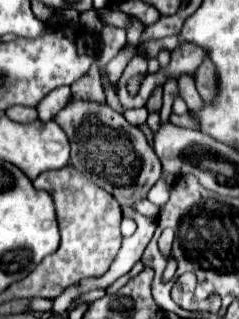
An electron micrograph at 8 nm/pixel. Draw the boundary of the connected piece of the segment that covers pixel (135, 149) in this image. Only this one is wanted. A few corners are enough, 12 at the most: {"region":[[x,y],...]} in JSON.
{"region":[[71,98],[53,120],[71,164],[135,208],[161,178],[139,126]]}

